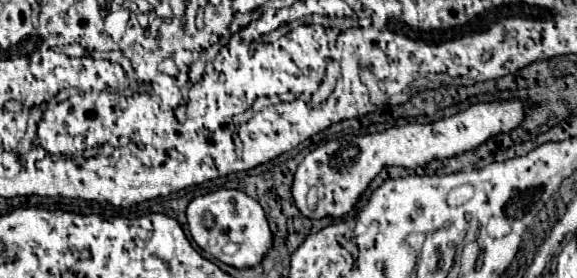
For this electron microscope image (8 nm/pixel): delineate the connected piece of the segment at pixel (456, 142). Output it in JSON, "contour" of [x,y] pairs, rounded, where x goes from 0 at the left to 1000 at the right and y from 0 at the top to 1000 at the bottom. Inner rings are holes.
{"contour":[[[858,363],[816,378],[809,399],[792,406],[778,428],[764,428],[747,450],[705,442],[698,457],[681,457],[664,478],[629,486],[629,493],[594,493],[584,507],[570,507],[546,543],[539,543],[511,615],[508,651],[508,716],[518,759],[536,788],[577,781],[588,788],[601,773],[622,709],[636,687],[646,637],[667,594],[695,594],[695,601],[726,601],[744,586],[747,572],[785,565],[802,543],[813,543],[854,486],[879,478],[896,457],[906,428],[910,378],[903,363]],[[536,709],[546,709],[546,745],[536,745]]]}

